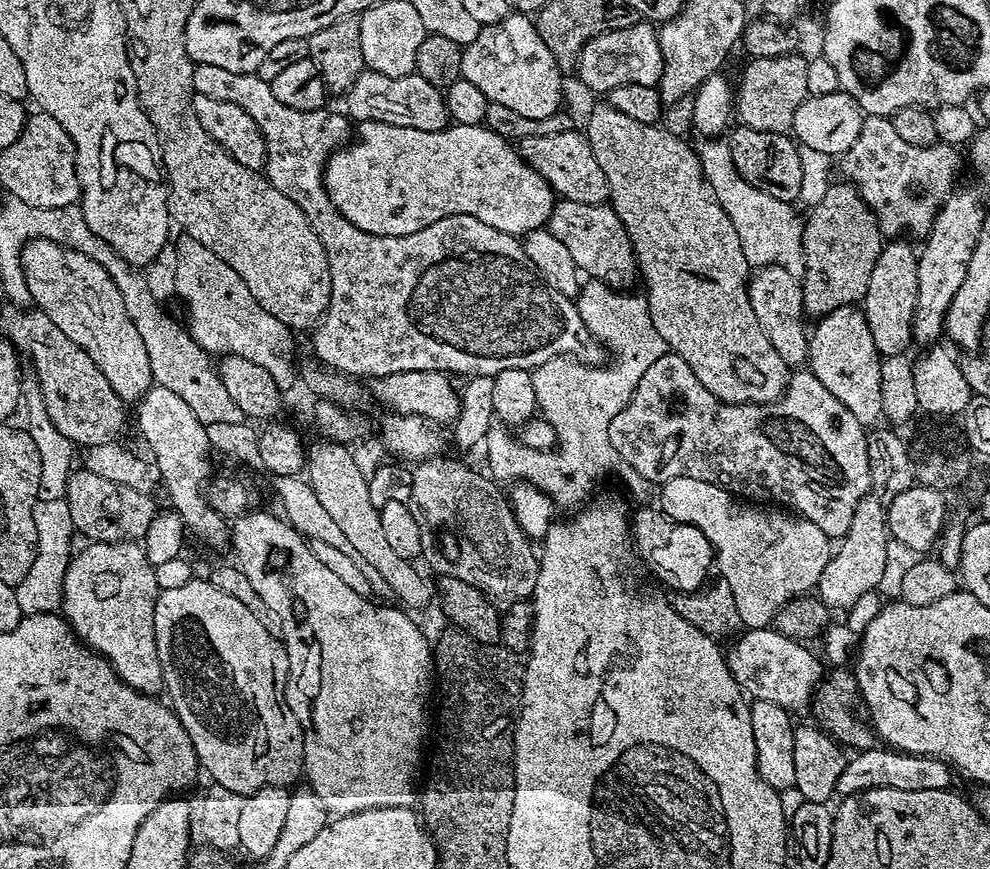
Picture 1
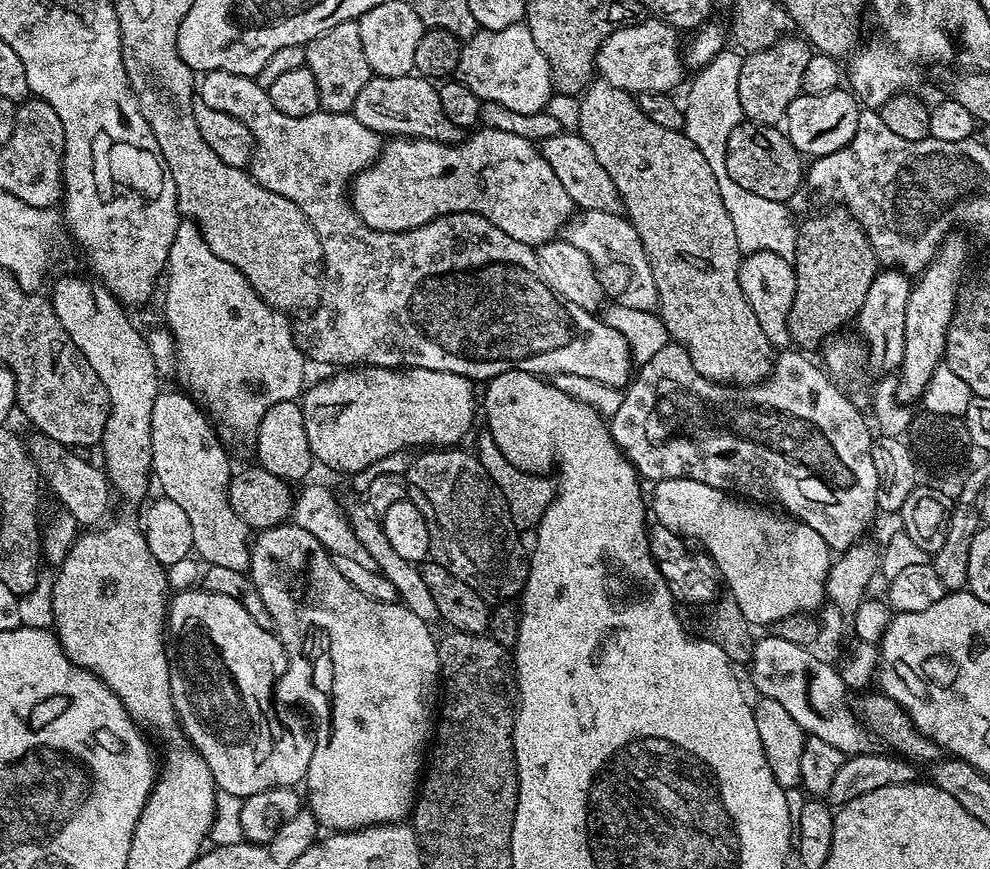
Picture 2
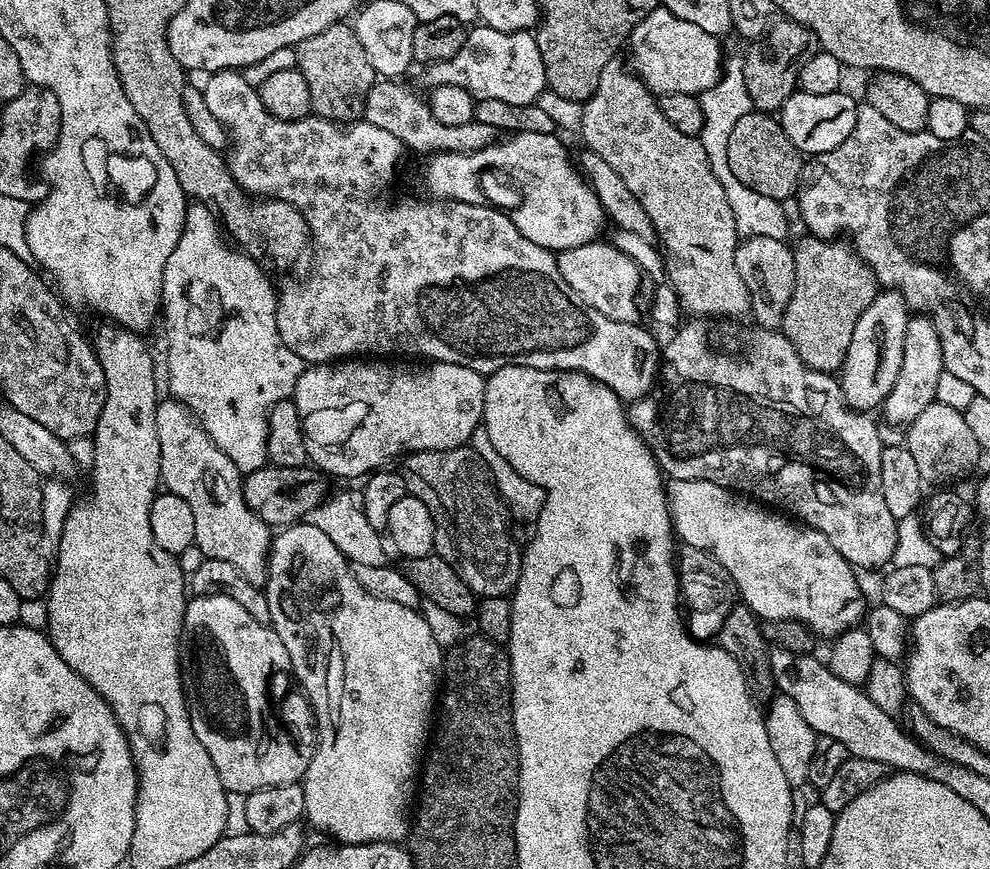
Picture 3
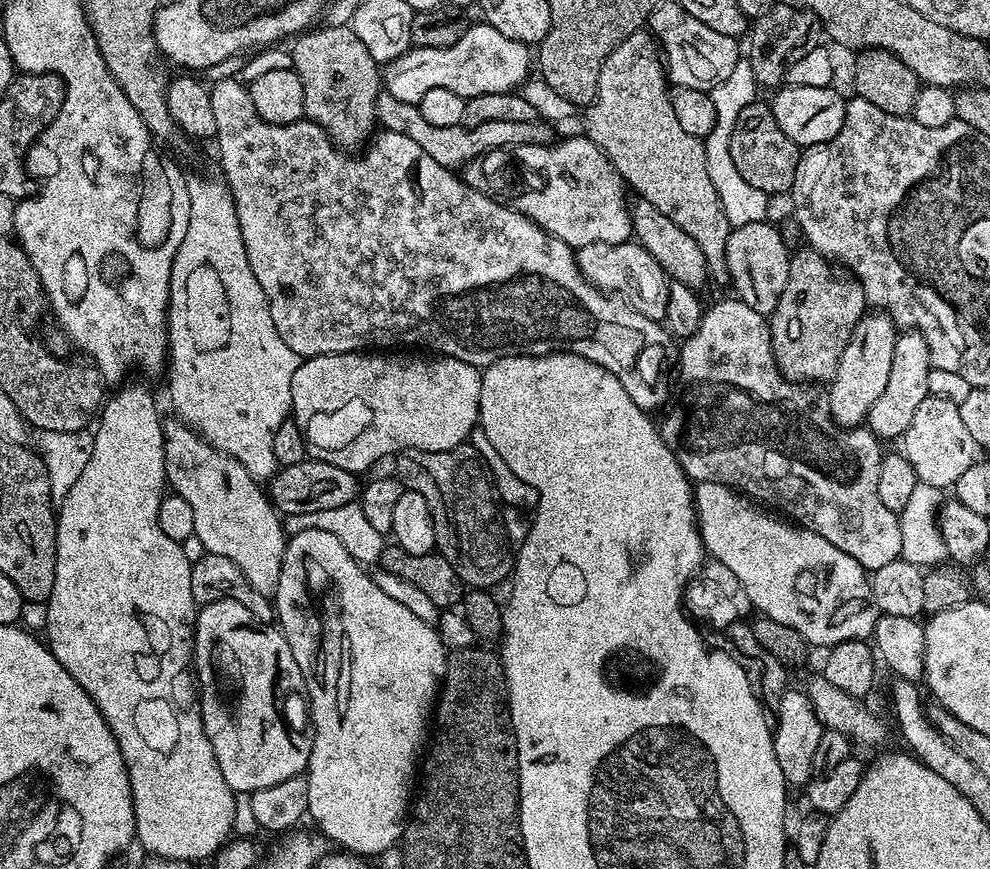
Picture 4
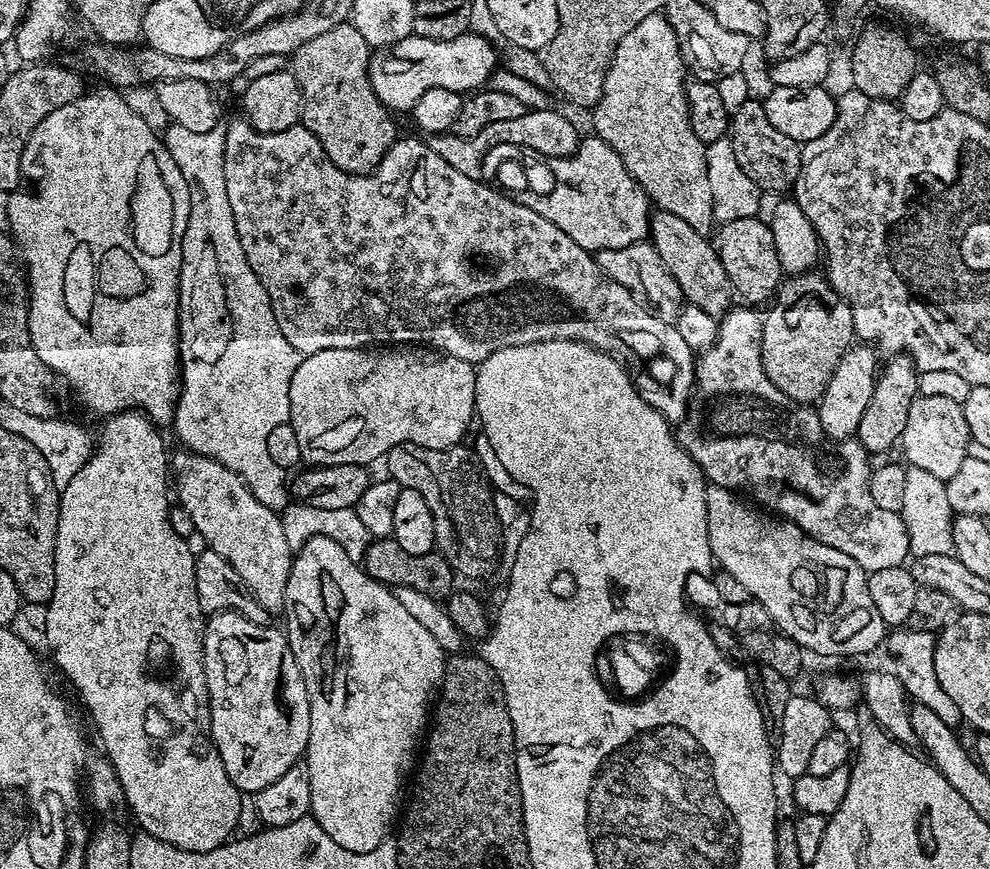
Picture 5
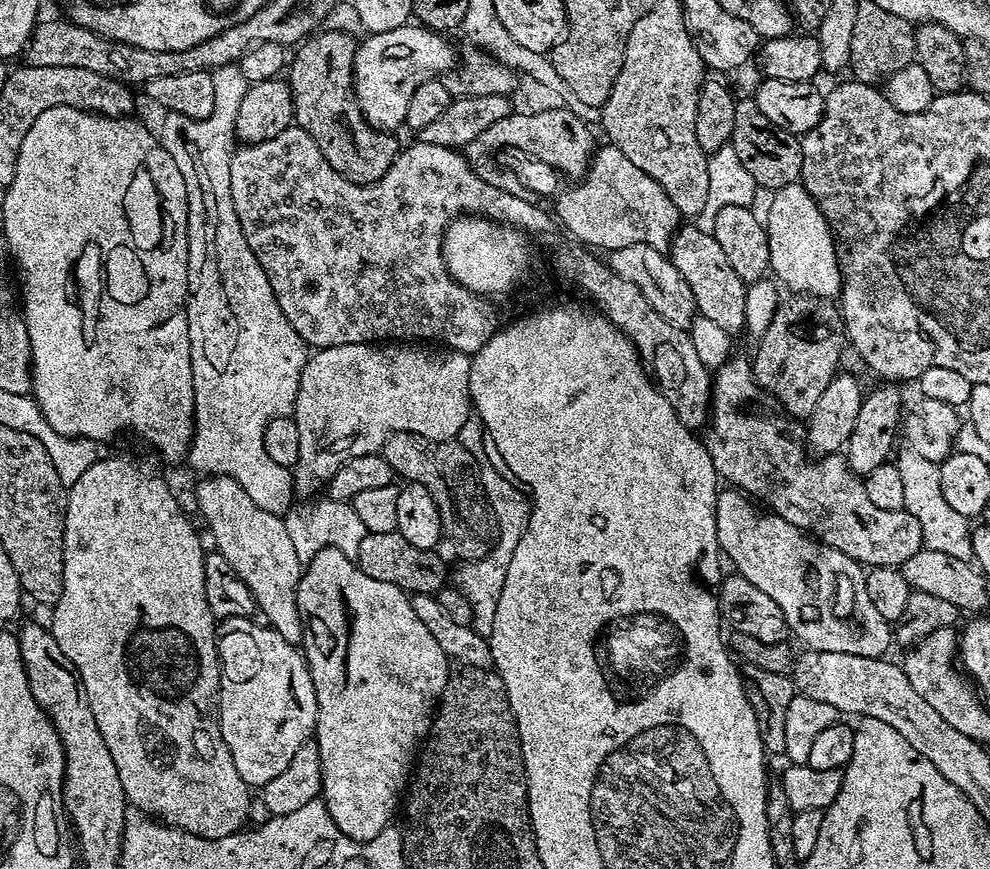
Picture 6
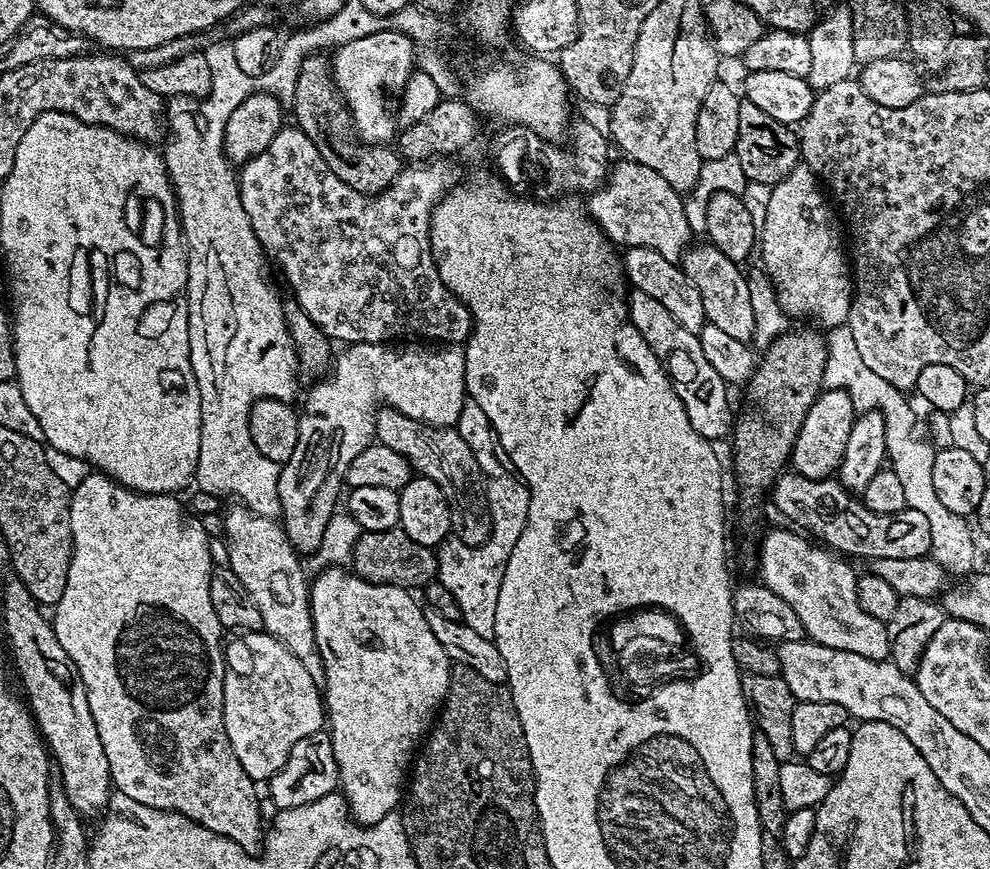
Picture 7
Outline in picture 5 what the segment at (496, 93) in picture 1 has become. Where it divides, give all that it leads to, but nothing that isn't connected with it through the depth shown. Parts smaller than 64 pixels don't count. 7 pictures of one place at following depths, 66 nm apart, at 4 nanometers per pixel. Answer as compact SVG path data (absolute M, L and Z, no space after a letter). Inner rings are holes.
M465 34L453 40L410 35L390 48L373 51L368 62L368 78L380 103L393 113L408 114L426 90L441 88L468 94L483 89L498 68L496 52L486 37L472 35Z

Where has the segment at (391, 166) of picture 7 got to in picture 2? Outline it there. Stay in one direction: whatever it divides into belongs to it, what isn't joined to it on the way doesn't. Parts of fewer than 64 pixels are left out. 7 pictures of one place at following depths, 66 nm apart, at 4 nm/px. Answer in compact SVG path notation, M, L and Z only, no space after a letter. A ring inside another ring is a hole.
M356 20L342 22L303 45L303 50L304 63L318 84L321 109L351 113L362 86L366 86L368 79L374 75L370 62L366 62L366 50L362 50L359 23Z

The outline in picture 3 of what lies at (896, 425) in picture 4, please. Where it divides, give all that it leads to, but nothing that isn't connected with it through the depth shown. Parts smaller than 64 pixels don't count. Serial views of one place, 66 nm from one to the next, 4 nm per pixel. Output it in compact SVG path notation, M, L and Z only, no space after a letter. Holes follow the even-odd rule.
M909 315L906 322L906 342L902 342L902 370L898 370L898 379L882 405L885 420L883 423L901 424L901 426L912 424L926 406L936 402L938 378L942 373L944 373L944 355L938 330L927 315Z

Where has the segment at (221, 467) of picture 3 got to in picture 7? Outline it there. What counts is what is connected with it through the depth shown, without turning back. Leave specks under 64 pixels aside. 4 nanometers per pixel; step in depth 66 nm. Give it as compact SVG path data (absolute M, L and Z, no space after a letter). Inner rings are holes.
M243 506L232 507L236 508L224 516L224 536L228 539L227 567L238 574L238 582L242 582L250 598L254 598L254 606L258 606L258 614L262 614L263 631L282 642L286 650L290 650L290 654L310 670L310 678L323 681L324 667L314 638L312 611L308 606L310 584L307 579L304 581L301 557L288 541L283 523L255 516Z

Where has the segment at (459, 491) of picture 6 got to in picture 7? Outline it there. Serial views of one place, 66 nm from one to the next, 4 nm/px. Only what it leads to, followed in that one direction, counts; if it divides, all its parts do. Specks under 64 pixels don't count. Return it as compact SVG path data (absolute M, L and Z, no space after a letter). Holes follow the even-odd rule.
M384 406L376 414L375 439L382 446L390 446L390 450L398 450L398 454L402 454L402 458L406 458L419 475L438 482L438 490L442 490L446 502L452 508L451 535L455 539L476 546L492 533L488 493L484 490L484 475L478 466L478 458L474 458L474 450L470 450L470 446L462 442L462 434L458 434L455 427L424 424L420 420L397 412L391 406Z

